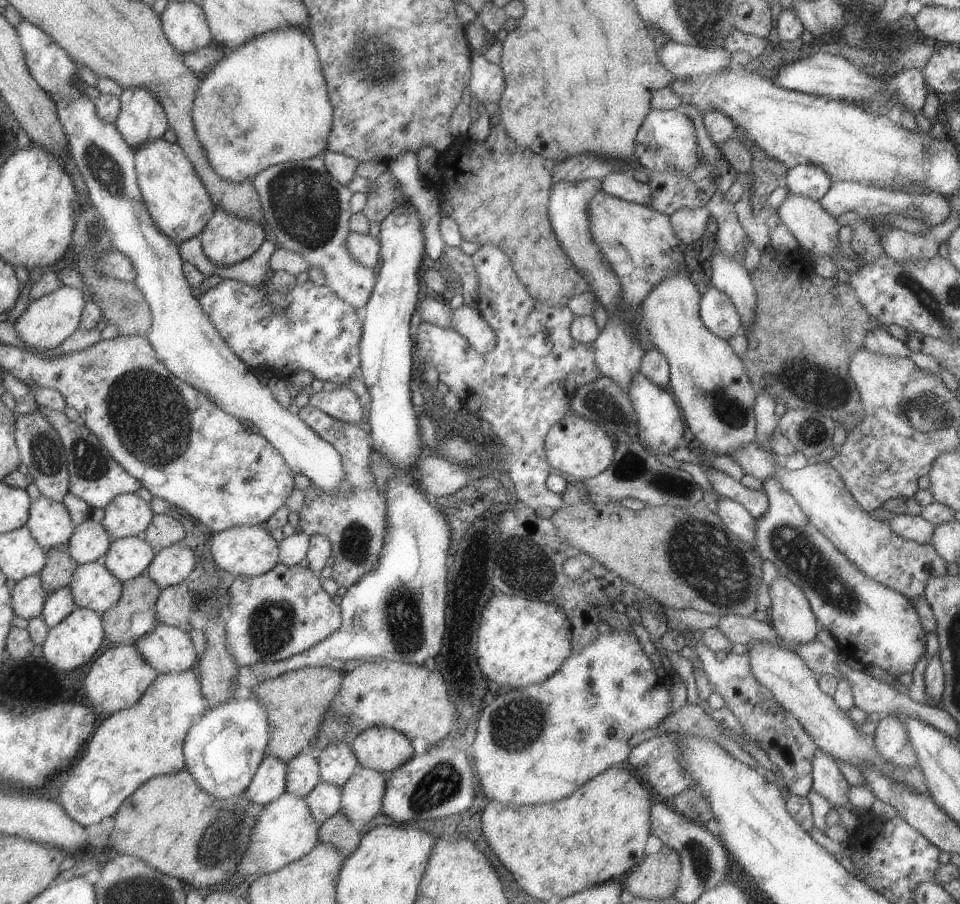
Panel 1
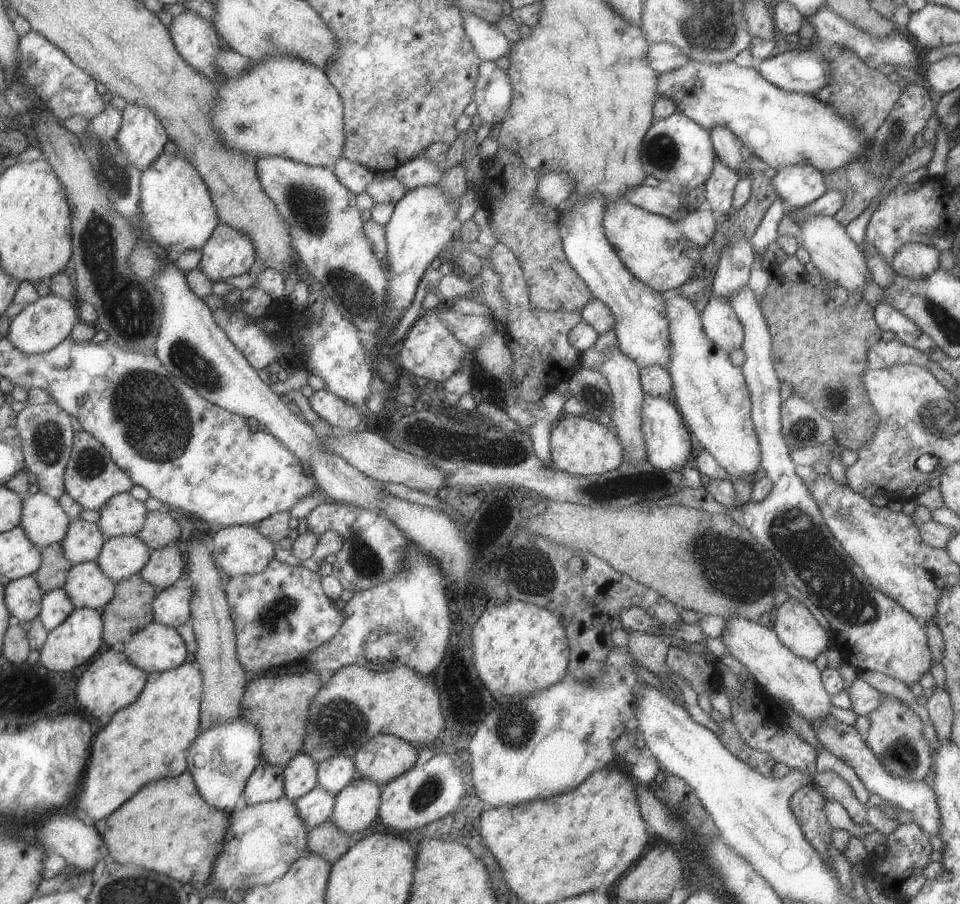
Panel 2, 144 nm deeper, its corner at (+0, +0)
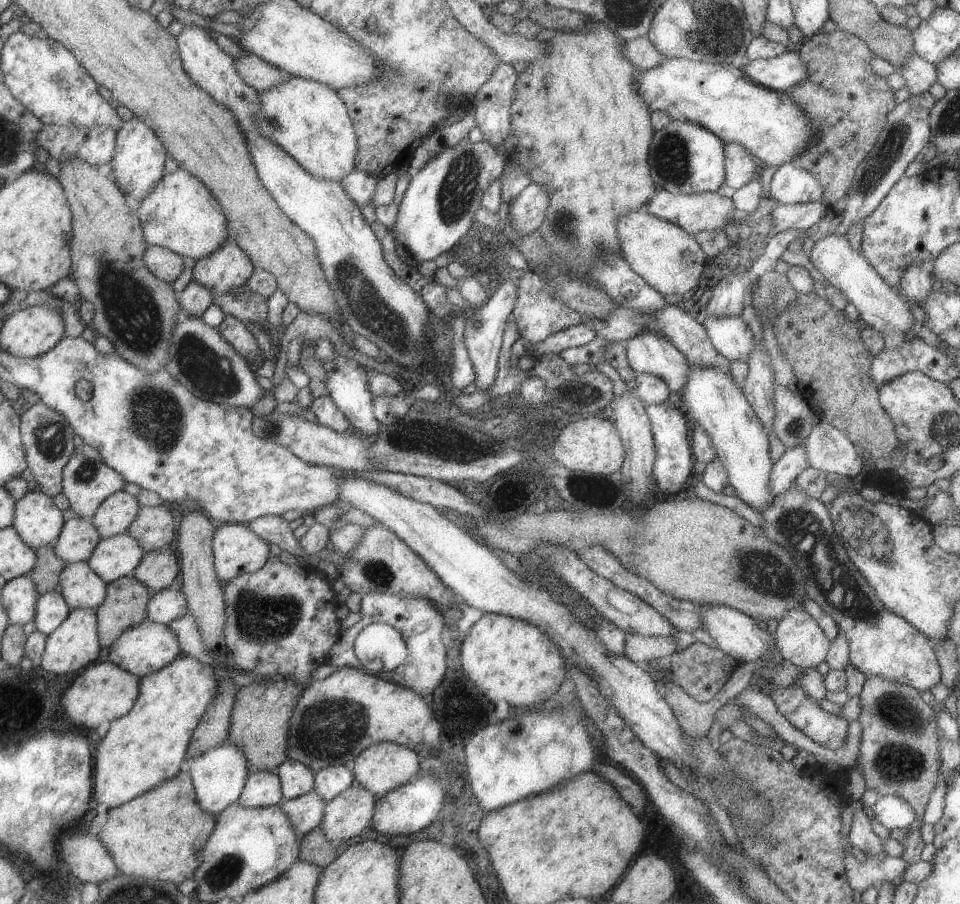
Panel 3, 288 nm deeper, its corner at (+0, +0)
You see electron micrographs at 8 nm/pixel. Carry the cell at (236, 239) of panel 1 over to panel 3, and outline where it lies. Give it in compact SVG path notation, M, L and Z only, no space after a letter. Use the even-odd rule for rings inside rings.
M229 238L209 256L193 262L193 282L203 284L213 296L221 296L229 288L245 288L253 272L255 268L249 256Z

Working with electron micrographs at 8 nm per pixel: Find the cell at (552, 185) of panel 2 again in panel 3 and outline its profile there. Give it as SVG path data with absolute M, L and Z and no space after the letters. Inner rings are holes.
M531 182L523 192L519 192L517 198L513 198L513 202L509 204L511 224L521 232L521 236L539 230L545 220L549 200L551 196L545 186L539 186L535 182Z

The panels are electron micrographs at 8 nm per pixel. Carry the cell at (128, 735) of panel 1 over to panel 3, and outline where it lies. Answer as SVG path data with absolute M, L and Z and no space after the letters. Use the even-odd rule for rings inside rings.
M181 654L159 672L141 678L133 708L109 724L107 734L93 752L95 804L105 804L111 810L175 778L183 770L193 730L215 694L217 678L213 668L193 656Z

